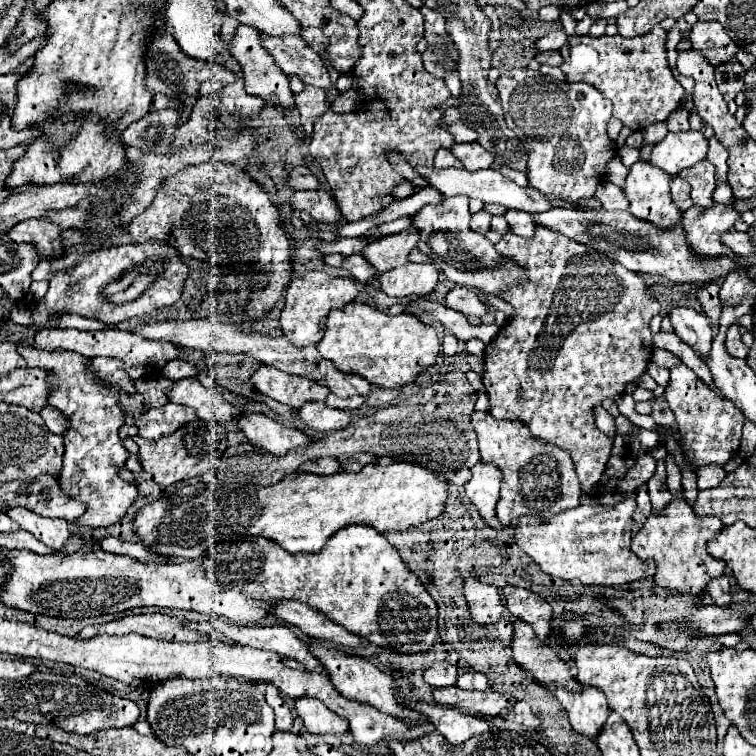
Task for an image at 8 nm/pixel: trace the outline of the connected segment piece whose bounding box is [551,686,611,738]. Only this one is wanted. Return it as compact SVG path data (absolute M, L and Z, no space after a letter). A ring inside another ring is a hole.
M551 686L551 692L563 704L573 730L595 738L611 712L605 694L591 686L585 686L581 692L569 692L561 686Z

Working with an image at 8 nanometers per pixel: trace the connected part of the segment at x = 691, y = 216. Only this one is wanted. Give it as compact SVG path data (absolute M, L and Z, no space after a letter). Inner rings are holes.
M715 202L711 208L699 208L699 206L691 206L689 210L683 212L681 216L681 224L685 228L685 234L687 234L687 240L689 240L689 246L693 248L693 252L699 252L701 256L719 256L719 254L725 254L725 256L737 256L733 250L729 250L723 242L721 242L721 236L733 228L735 220L739 218L739 212L733 208L733 204L719 204Z

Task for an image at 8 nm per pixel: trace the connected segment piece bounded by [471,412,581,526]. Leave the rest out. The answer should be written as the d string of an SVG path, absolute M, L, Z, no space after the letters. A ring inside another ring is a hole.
M473 412L471 424L479 438L481 462L495 464L501 474L501 498L497 502L497 518L509 526L523 514L549 520L557 512L579 506L581 486L571 458L553 444L545 444L527 432L519 420L495 420L489 412Z

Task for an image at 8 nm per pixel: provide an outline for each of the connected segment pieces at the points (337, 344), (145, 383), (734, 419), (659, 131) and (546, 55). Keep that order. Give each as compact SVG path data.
M351 302L345 308L331 310L325 336L317 342L321 356L331 360L341 372L359 374L383 388L397 388L413 382L423 368L435 362L439 346L435 328L423 324L417 316L409 312L391 316L365 302Z
M163 376L153 378L153 380L145 380L145 378L135 380L135 388L137 388L137 392L143 394L145 406L149 406L149 408L151 406L163 406L163 404L167 404L169 402L167 392L171 390L171 386L173 386L173 380L163 378Z
M685 364L671 368L671 378L664 397L677 418L679 434L685 440L685 452L693 464L725 464L737 454L745 418L741 416L741 412L737 412L731 400L717 396L717 392L711 390L691 368L687 368Z
M653 122L643 130L643 138L645 144L657 144L659 140L663 140L667 136L667 124L665 122Z
M539 52L539 54L535 56L535 60L537 60L539 64L549 64L549 66L561 66L561 60L563 60L563 56L561 56L559 52Z

